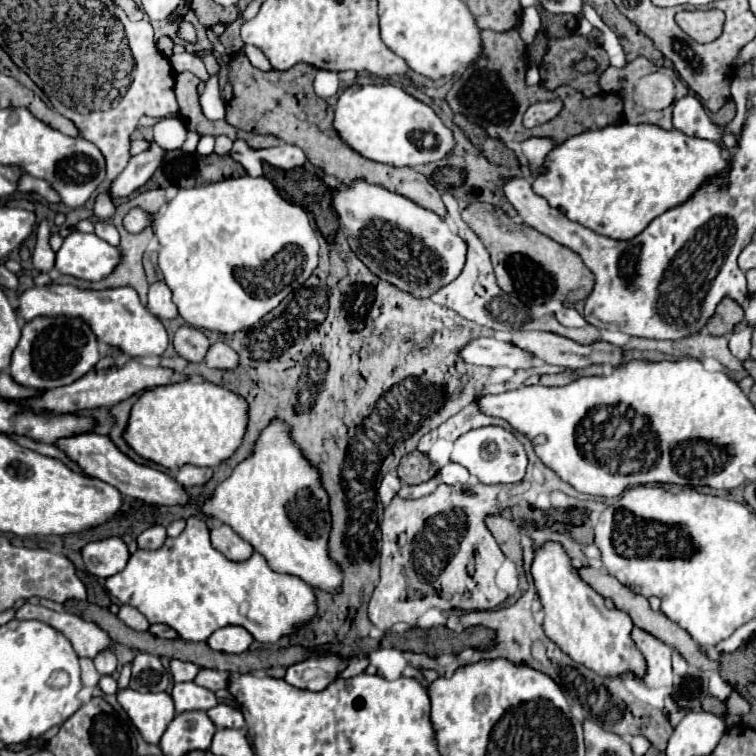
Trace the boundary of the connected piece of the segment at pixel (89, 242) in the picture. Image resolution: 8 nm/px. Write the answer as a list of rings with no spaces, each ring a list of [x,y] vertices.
[[[72,231],[56,253],[56,269],[78,279],[100,281],[118,263],[118,249],[102,241],[96,233]]]

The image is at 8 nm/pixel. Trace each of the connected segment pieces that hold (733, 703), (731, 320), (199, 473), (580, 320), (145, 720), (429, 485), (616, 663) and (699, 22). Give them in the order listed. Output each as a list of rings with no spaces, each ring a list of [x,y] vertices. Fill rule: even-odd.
[[[733,691],[725,703],[729,714],[743,716],[750,711],[749,703],[737,691]]]
[[[724,299],[718,307],[716,307],[716,315],[708,321],[706,329],[710,335],[722,337],[726,333],[734,333],[736,325],[744,319],[744,311],[738,303],[734,303],[732,299]]]
[[[186,465],[186,467],[182,467],[182,469],[176,473],[176,481],[178,481],[180,485],[184,485],[186,489],[188,489],[188,487],[200,487],[200,485],[204,485],[210,477],[212,477],[212,469],[210,469],[210,467],[192,467],[192,465]]]
[[[562,307],[562,309],[556,311],[554,315],[556,315],[556,319],[558,319],[562,325],[566,325],[566,327],[582,327],[582,325],[586,323],[584,317],[582,317],[576,309],[572,309],[572,307]]]
[[[132,689],[118,691],[118,703],[128,713],[148,743],[158,743],[168,723],[174,719],[174,703],[168,693],[138,693]]]
[[[436,473],[436,475],[434,475],[430,481],[426,481],[426,483],[420,483],[420,485],[414,485],[414,487],[404,485],[398,495],[404,497],[404,499],[418,499],[418,497],[422,497],[422,495],[432,493],[432,491],[436,489],[436,485],[438,485],[438,479],[440,479],[440,473]]]
[[[546,543],[536,547],[532,577],[544,611],[544,631],[570,659],[586,665],[600,677],[642,679],[646,675],[646,661],[630,637],[634,629],[630,615],[604,605],[604,599],[574,573],[570,557],[562,545]]]
[[[710,9],[710,11],[680,11],[676,15],[676,23],[694,41],[710,43],[722,33],[724,13],[716,11],[716,9]]]

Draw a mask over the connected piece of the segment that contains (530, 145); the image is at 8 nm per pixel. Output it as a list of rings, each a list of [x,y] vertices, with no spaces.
[[[528,137],[526,141],[520,143],[520,147],[532,167],[532,175],[538,175],[538,171],[542,169],[544,157],[554,149],[554,141],[550,141],[550,137]]]

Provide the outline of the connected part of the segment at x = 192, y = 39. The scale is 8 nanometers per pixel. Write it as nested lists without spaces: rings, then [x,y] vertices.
[[[186,19],[178,21],[178,37],[184,43],[196,43],[196,27],[192,23],[188,23]]]

